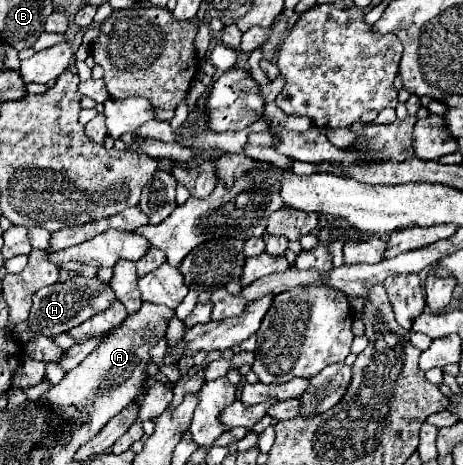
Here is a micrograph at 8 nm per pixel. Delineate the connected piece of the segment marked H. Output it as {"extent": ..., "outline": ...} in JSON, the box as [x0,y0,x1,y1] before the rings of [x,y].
{"extent":[30,276,116,336],"outline":[[[74,276],[68,278],[66,282],[56,282],[52,286],[44,286],[42,290],[38,290],[32,298],[32,310],[30,310],[30,330],[32,336],[34,334],[44,334],[44,336],[54,336],[54,334],[62,334],[78,324],[82,324],[84,320],[92,318],[94,314],[110,308],[116,302],[116,294],[110,288],[110,284],[102,282],[98,276],[94,278],[86,278],[86,276]]]}

